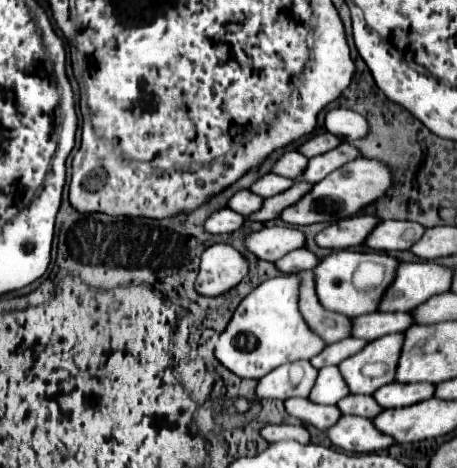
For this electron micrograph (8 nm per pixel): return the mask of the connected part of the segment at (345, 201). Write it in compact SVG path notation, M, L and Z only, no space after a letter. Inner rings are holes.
M356 158L350 164L344 164L340 170L328 174L324 180L314 184L312 192L306 194L298 204L286 208L282 212L282 220L288 224L316 224L316 222L328 222L334 224L338 220L354 216L364 206L376 202L382 198L388 188L392 186L392 172L386 164L370 158Z

